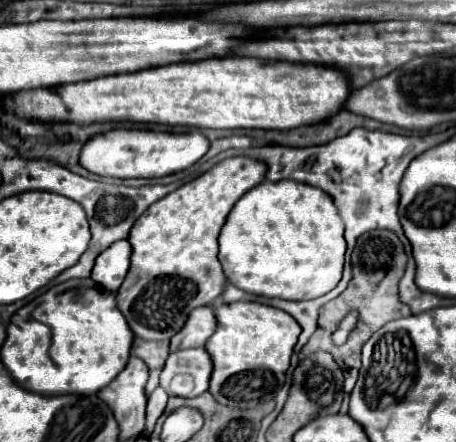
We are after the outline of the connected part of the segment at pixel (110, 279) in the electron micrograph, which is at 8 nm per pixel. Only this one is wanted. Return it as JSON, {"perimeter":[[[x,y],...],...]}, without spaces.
{"perimeter":[[[122,239],[96,257],[90,279],[100,287],[104,287],[108,293],[116,293],[116,289],[124,281],[128,267],[130,267],[130,243]]]}

